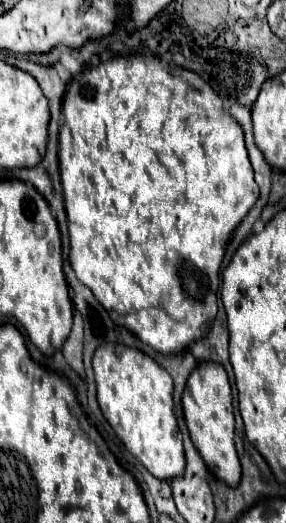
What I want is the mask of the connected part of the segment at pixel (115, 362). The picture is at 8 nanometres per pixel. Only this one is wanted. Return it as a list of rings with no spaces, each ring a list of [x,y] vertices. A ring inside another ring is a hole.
[[[102,345],[96,349],[92,367],[98,385],[98,405],[124,447],[156,479],[170,481],[182,477],[186,459],[174,415],[172,377],[146,353],[132,347],[124,349],[122,345]]]

